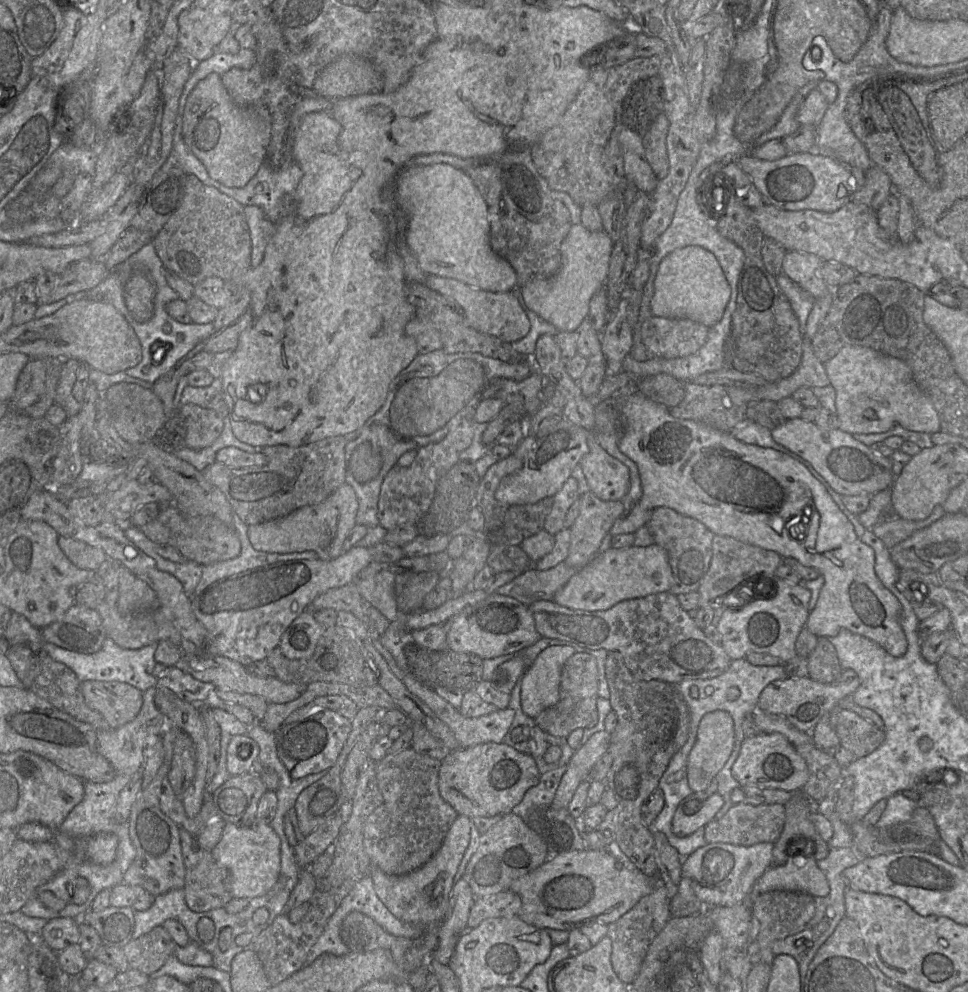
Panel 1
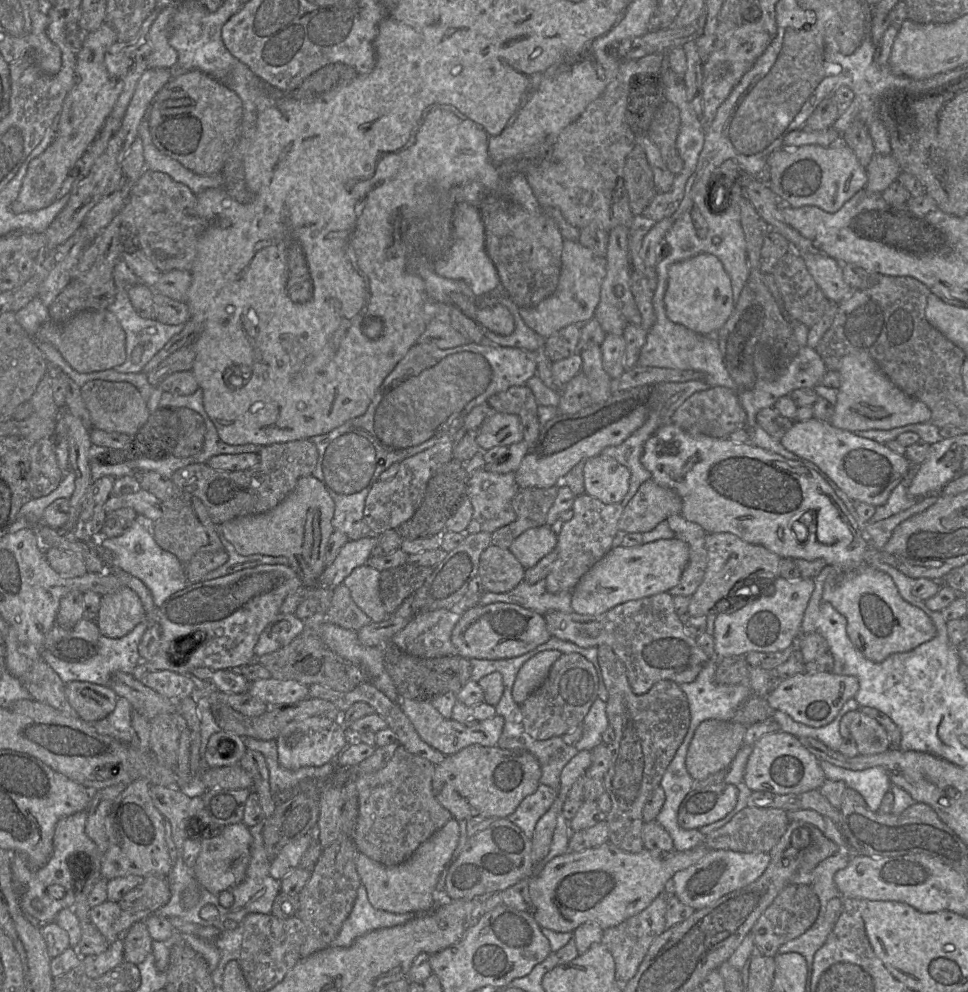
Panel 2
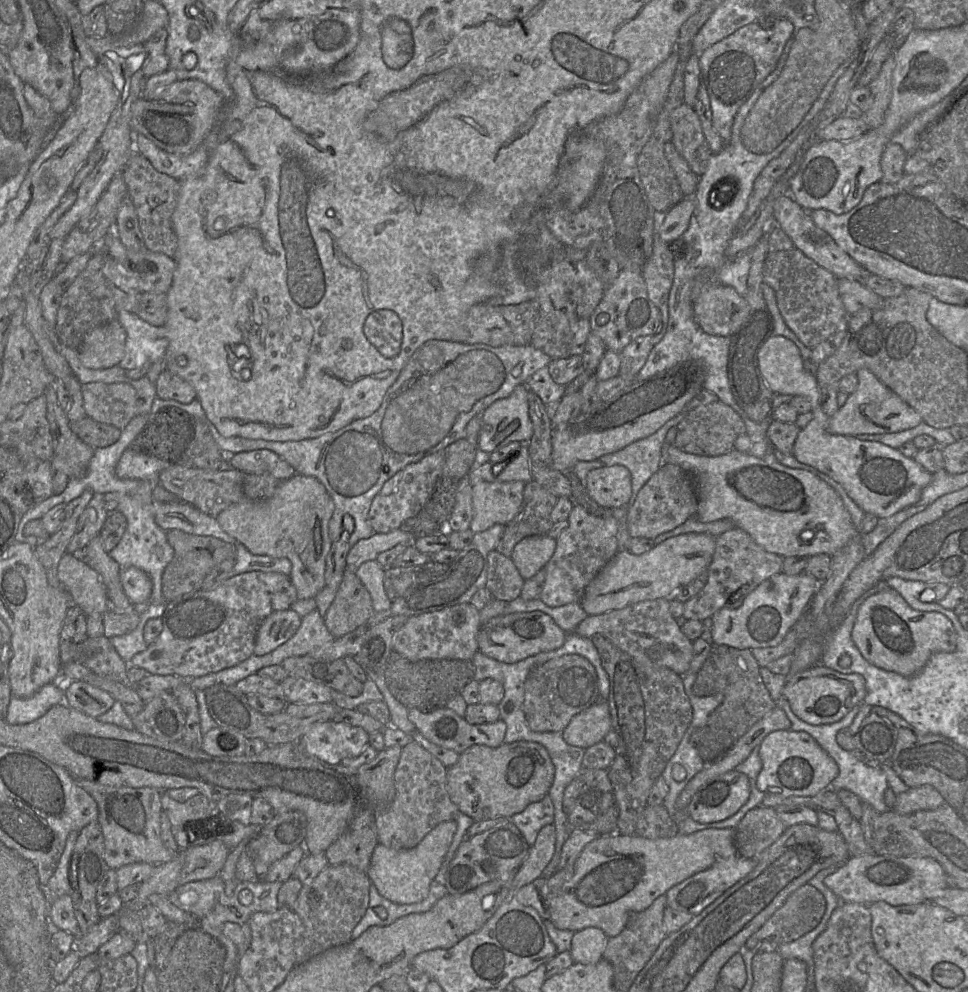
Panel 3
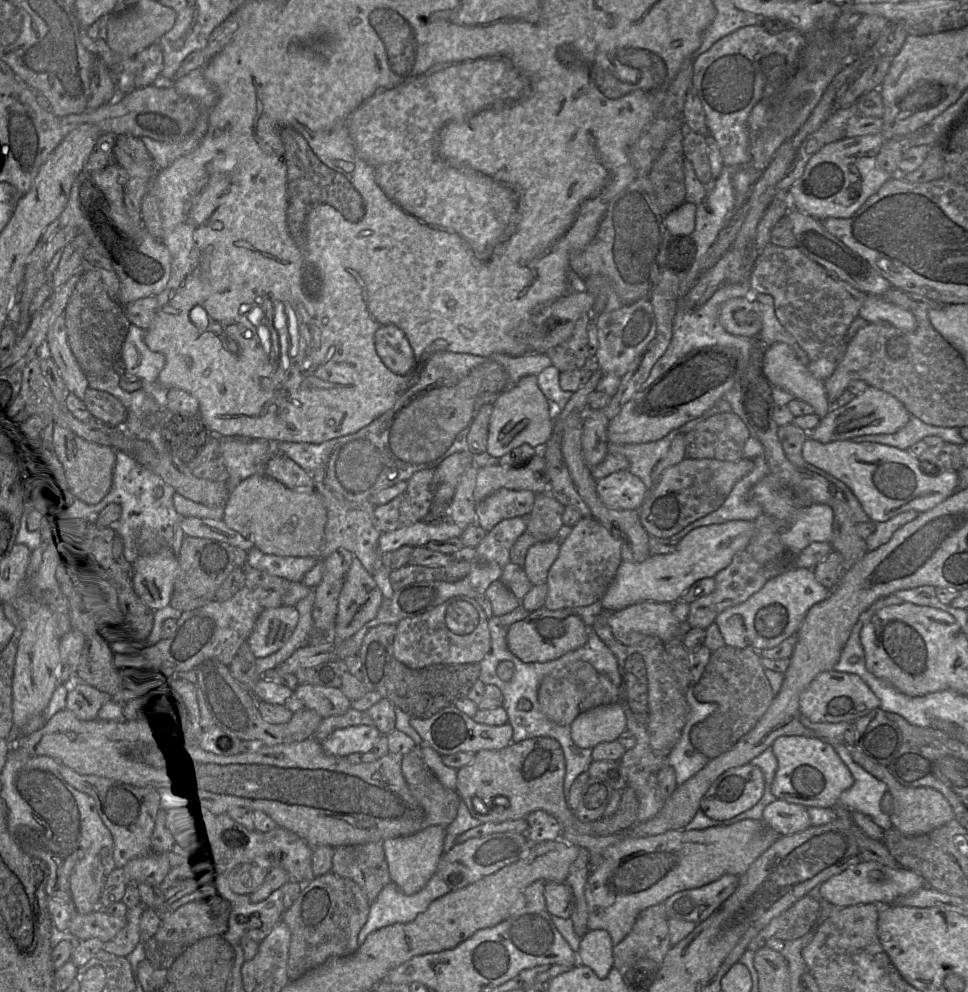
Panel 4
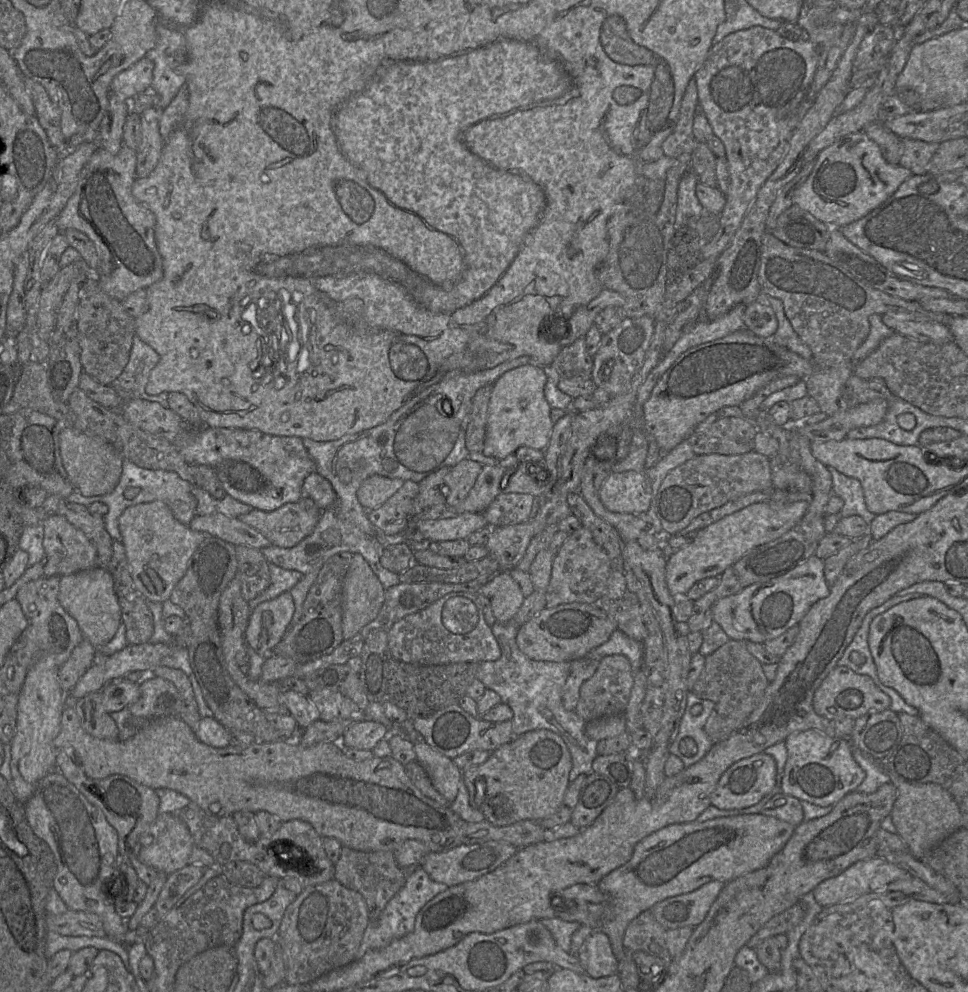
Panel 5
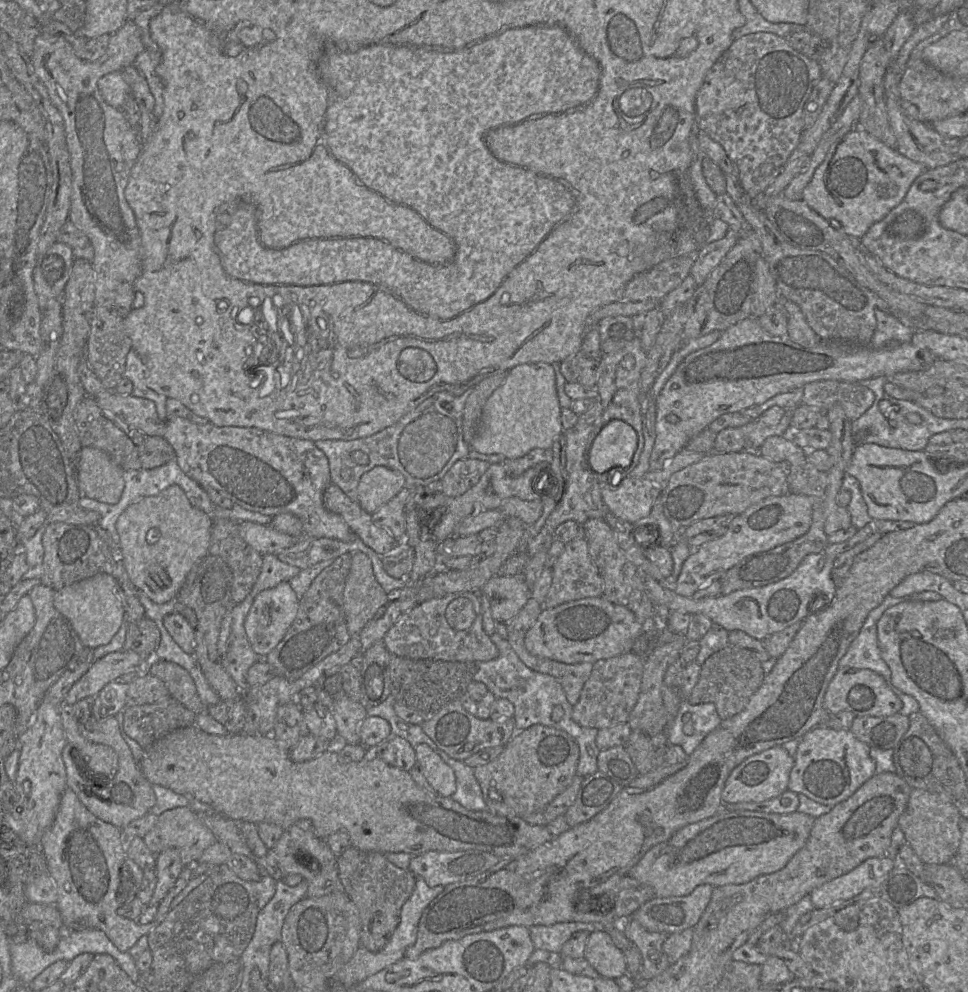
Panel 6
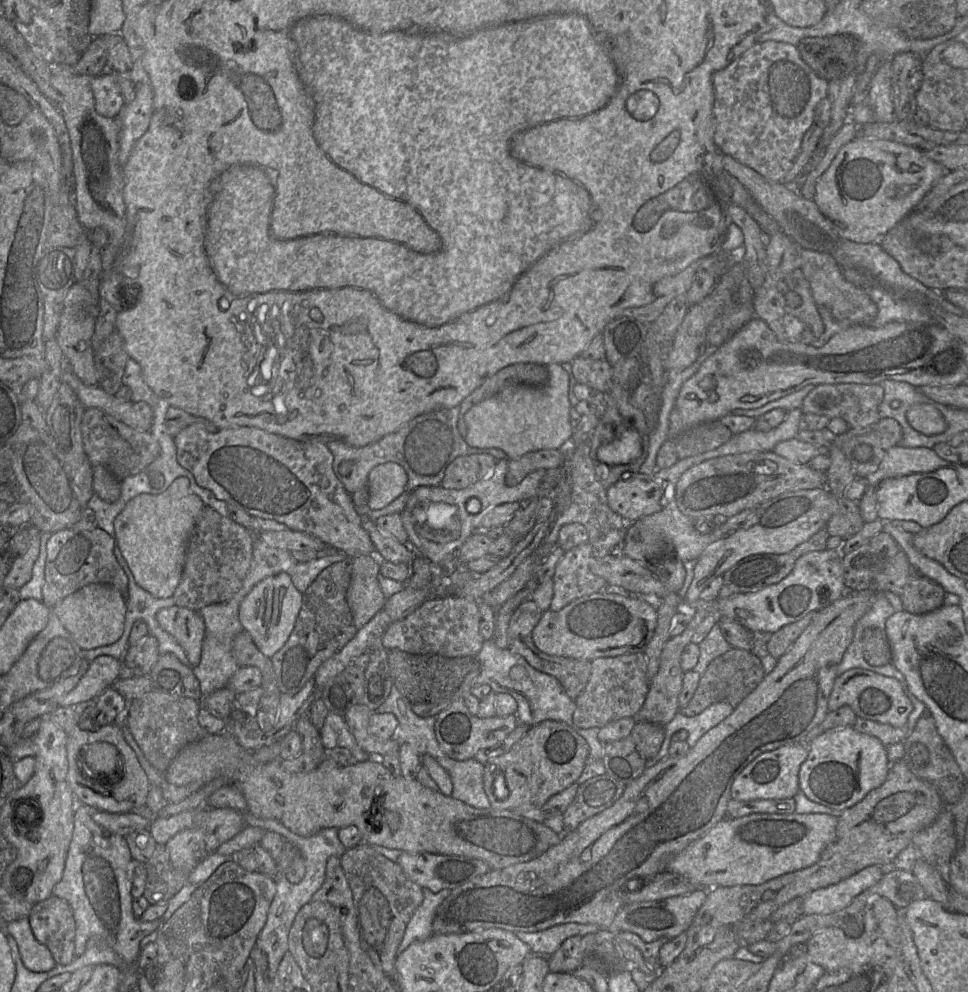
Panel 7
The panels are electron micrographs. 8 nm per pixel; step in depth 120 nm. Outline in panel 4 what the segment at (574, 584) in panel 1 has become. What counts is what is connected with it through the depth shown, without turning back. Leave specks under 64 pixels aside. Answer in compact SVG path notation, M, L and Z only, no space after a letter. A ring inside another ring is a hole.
M733 520L698 527L686 534L669 552L651 554L641 563L622 561L602 596L603 610L618 611L643 601L675 603L696 581L714 577L733 557L745 550L755 532L754 521Z

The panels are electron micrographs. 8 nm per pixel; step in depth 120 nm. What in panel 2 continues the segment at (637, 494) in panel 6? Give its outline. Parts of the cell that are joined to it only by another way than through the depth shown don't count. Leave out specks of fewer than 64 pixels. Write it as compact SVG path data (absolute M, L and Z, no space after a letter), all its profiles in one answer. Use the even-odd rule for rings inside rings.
M601 454L588 458L583 468L585 494L604 504L621 504L629 489L630 472Z

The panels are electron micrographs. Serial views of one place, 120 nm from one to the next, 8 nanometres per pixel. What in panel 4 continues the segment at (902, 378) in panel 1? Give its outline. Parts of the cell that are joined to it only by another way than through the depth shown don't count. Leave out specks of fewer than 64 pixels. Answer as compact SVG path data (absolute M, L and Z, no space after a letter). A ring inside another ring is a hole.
M869 386L863 393L856 395L845 405L834 405L829 413L822 418L810 436L828 443L839 440L851 440L857 436L871 434L892 434L903 428L911 414L905 405L896 397L883 390Z

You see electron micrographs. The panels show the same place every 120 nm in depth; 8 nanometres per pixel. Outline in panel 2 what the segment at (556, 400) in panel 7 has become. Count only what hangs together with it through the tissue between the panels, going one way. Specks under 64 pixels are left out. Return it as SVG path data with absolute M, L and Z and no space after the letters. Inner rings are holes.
M493 411L479 426L477 442L486 451L497 446L510 446L523 440L519 417Z

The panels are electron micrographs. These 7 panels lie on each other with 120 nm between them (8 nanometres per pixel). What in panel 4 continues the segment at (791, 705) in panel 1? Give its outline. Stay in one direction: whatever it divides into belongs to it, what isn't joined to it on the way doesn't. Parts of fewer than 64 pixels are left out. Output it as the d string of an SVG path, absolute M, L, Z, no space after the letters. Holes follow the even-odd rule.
M835 669L819 673L799 698L800 713L814 723L855 723L876 708L879 698L858 675Z

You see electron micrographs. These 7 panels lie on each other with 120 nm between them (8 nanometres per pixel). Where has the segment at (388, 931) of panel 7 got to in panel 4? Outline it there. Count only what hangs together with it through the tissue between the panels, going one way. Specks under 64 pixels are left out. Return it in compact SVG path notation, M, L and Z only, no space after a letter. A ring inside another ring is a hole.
M383 842L335 847L331 871L358 884L370 903L391 883Z

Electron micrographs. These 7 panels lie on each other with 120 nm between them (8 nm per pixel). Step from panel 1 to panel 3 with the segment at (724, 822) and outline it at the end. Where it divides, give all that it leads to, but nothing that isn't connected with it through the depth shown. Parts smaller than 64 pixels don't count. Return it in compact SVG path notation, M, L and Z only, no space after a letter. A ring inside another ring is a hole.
M761 805L750 809L735 827L738 855L756 858L773 844L786 828L775 808Z

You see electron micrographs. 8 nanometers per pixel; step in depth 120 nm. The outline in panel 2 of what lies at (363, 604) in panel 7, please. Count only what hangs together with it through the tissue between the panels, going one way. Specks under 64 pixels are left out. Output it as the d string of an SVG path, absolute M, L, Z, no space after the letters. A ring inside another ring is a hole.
M343 583L333 588L332 601L325 616L328 622L356 632L372 623L371 618L354 602L350 590Z

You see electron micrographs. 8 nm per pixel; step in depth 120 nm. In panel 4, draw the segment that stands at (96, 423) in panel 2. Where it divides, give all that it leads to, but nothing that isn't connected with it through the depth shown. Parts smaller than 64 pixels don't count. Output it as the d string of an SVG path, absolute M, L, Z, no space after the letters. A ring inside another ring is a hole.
M88 385L84 394L87 410L111 427L122 427L127 409L123 400L115 394Z

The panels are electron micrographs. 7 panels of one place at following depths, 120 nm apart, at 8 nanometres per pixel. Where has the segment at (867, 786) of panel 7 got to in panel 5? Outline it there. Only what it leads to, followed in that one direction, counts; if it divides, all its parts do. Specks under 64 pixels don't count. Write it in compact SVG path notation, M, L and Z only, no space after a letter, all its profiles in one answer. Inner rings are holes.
M817 730L790 734L784 740L787 761L780 791L822 807L832 807L848 793L856 791L865 779L865 772L855 761L852 744L847 739L830 737Z

